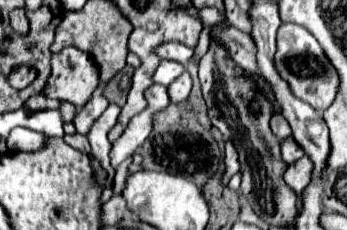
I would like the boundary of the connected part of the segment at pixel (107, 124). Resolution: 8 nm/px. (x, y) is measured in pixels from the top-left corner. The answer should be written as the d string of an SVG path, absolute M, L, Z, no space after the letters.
M110 103L108 109L96 119L96 123L92 125L90 133L88 133L88 141L90 141L90 164L94 169L96 181L104 187L108 187L113 183L114 169L110 167L110 141L108 141L108 131L114 127L118 115L120 115L122 107L116 103Z

